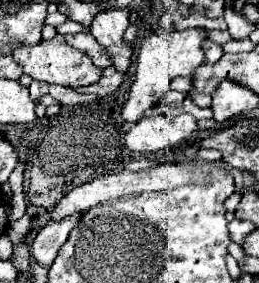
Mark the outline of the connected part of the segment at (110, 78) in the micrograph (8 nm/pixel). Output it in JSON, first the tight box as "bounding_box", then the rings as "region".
{"bounding_box":[76,67,124,97],"region":[[[108,67],[108,69],[104,69],[104,77],[98,83],[94,83],[90,87],[78,87],[76,91],[78,93],[92,93],[92,95],[98,95],[98,97],[106,97],[106,95],[114,93],[120,87],[122,81],[124,81],[124,75],[118,73],[116,69]]]}

